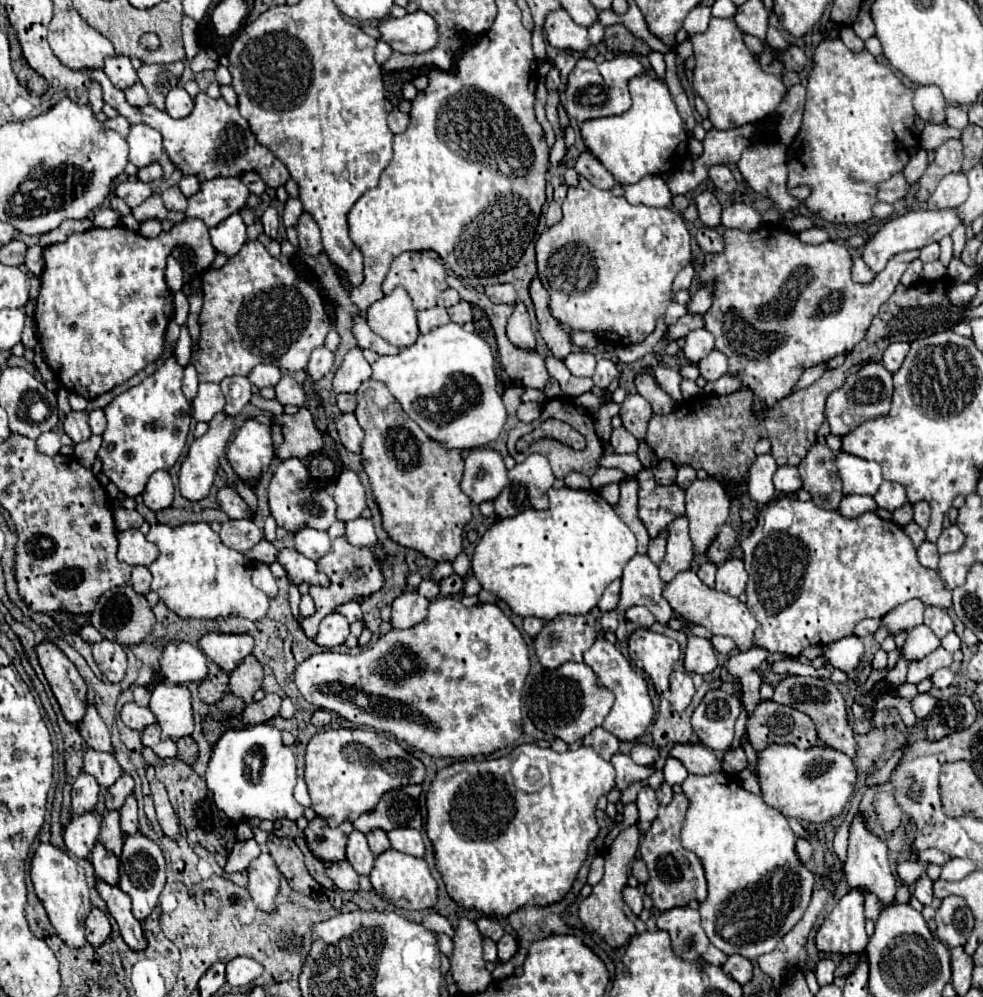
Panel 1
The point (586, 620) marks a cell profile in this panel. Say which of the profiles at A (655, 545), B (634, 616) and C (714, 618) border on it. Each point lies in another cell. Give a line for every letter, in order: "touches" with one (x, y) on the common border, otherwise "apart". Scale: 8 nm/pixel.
A: apart
B: apart
C: apart

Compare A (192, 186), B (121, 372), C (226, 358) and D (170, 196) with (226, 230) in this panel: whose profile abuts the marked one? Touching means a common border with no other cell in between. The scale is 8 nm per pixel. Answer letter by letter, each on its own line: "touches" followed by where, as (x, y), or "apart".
A: apart
B: touches (211, 243)
C: touches (237, 251)
D: apart

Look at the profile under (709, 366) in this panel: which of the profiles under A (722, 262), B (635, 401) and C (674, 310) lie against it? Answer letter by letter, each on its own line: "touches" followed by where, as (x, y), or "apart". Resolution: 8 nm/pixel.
A: touches (725, 356)
B: apart
C: apart

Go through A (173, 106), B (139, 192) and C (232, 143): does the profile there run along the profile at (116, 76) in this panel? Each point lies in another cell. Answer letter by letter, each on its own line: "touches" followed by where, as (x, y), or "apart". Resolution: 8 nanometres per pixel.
A: apart
B: apart
C: touches (111, 81)

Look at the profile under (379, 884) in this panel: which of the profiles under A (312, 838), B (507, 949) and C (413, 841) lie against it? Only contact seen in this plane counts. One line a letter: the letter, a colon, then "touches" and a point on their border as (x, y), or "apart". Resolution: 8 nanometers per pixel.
A: apart
B: apart
C: touches (406, 853)

